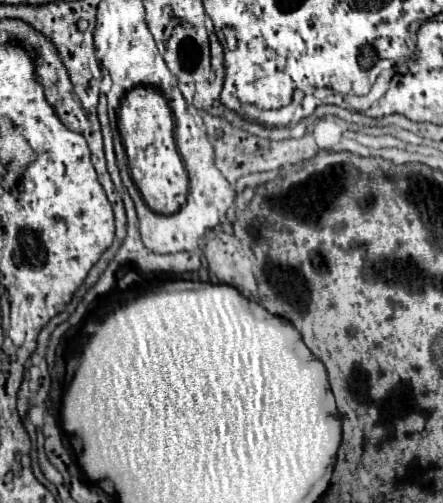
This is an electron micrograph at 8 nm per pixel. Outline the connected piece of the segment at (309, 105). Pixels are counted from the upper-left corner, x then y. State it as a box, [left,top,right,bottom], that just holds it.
[298,93,322,119]

